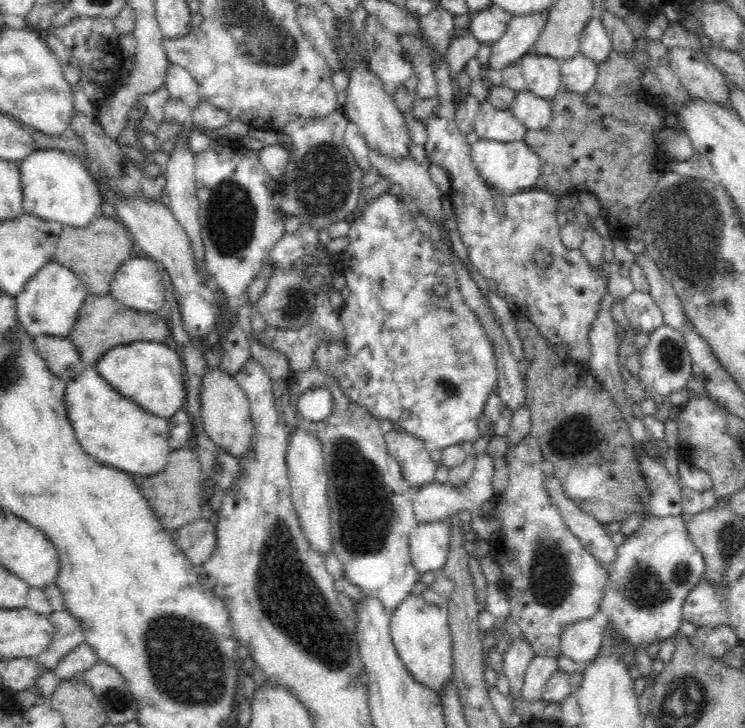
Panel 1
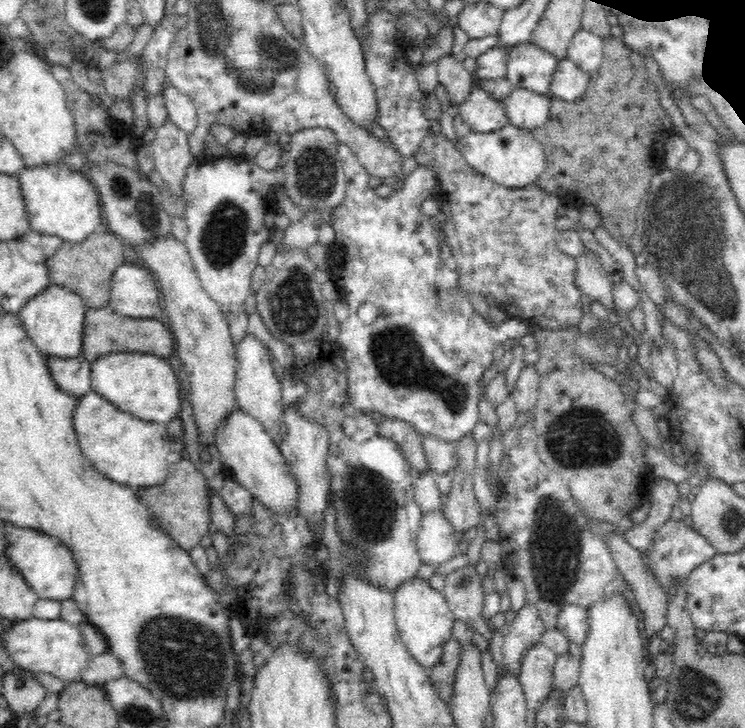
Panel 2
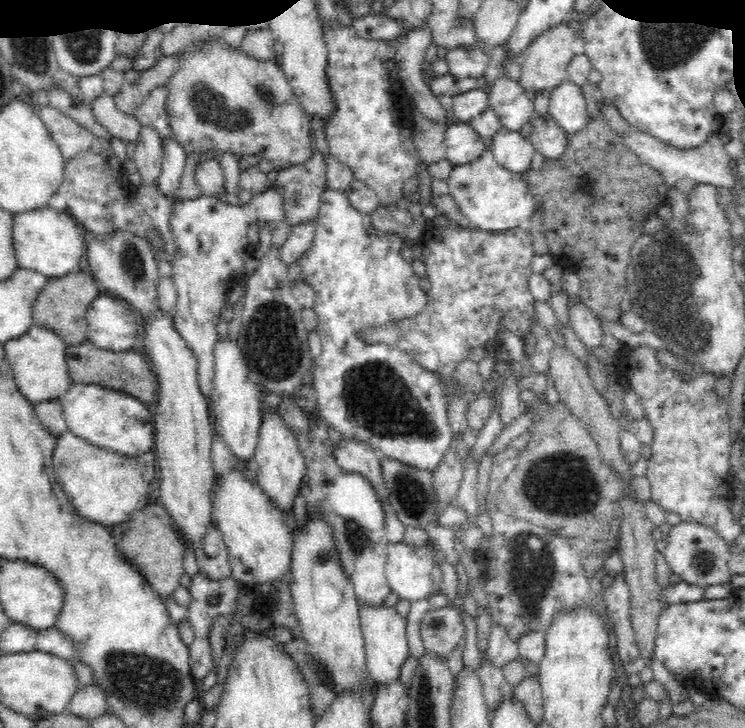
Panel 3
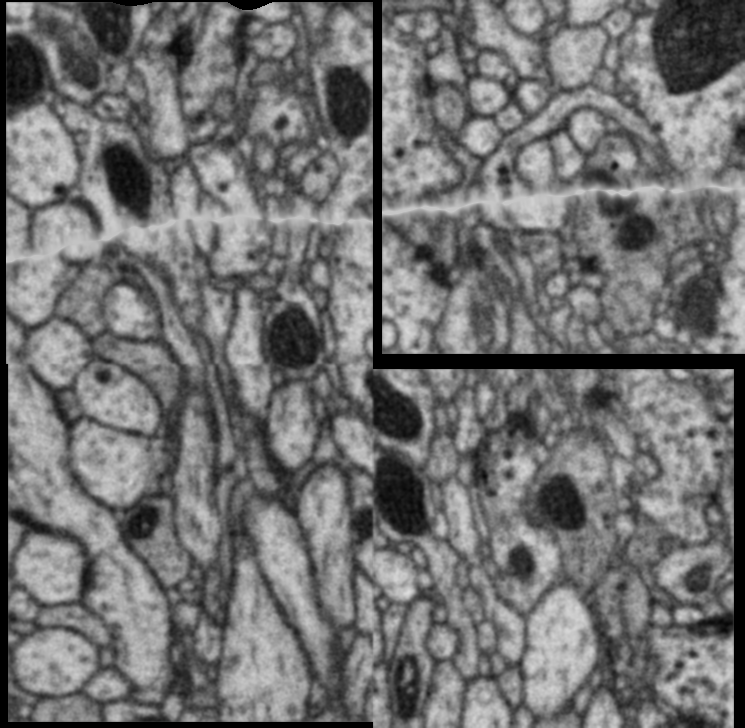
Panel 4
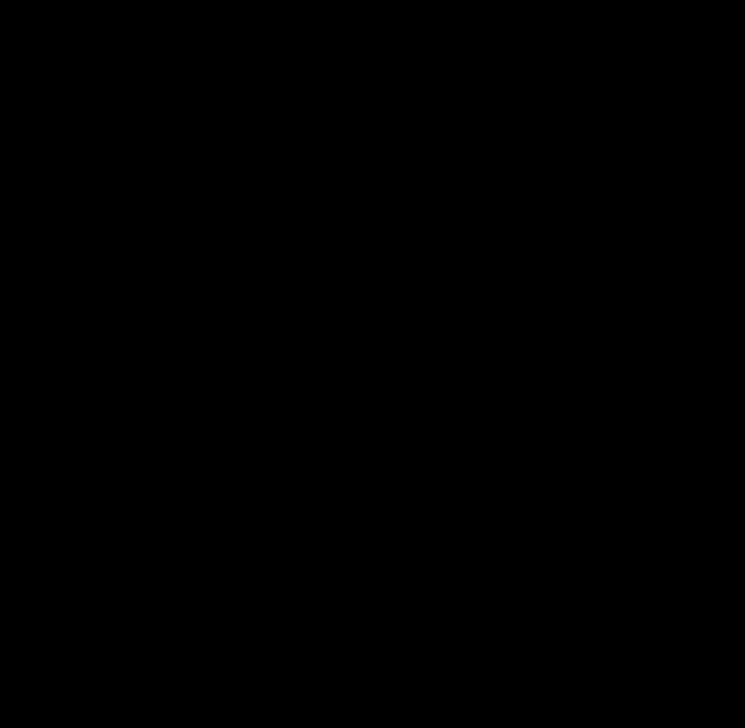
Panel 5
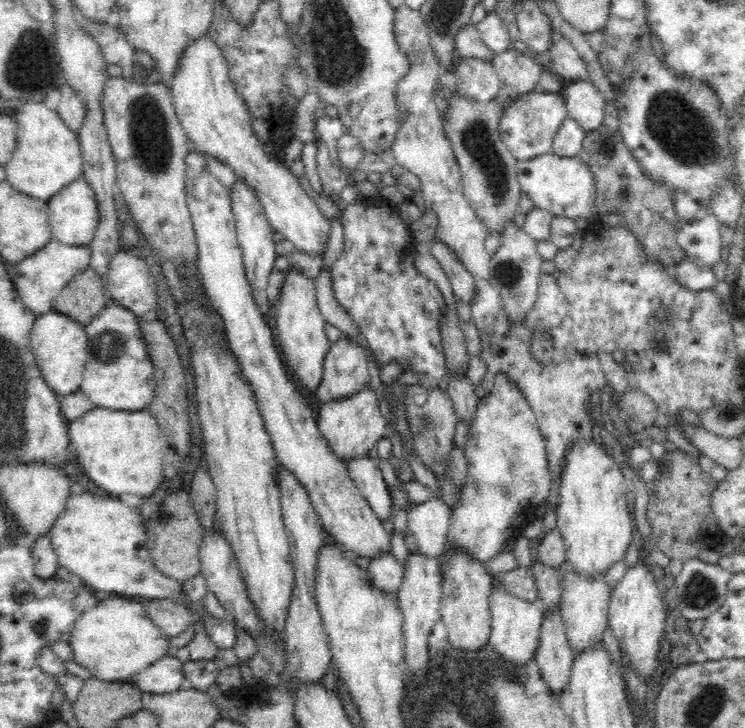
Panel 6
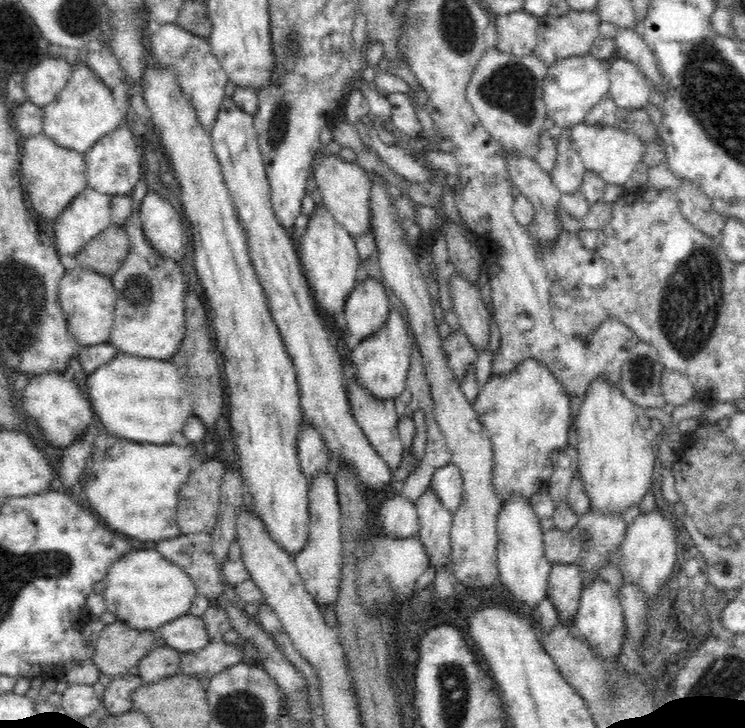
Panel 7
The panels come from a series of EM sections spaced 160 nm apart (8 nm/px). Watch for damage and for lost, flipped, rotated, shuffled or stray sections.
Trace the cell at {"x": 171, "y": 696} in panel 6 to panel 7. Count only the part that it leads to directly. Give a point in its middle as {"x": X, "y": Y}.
{"x": 216, "y": 656}

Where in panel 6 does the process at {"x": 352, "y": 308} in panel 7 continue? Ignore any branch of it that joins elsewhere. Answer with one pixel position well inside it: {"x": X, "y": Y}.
{"x": 345, "y": 371}

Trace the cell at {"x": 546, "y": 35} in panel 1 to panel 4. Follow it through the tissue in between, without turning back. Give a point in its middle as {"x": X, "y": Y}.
{"x": 573, "y": 54}

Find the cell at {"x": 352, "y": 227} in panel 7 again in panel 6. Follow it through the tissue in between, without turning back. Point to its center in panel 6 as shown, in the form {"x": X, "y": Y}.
{"x": 214, "y": 117}

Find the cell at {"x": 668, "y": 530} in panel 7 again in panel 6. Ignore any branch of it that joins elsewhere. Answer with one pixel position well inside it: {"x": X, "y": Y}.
{"x": 636, "y": 612}

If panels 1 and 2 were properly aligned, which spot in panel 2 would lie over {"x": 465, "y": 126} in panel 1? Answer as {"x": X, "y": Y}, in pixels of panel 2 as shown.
{"x": 458, "y": 125}

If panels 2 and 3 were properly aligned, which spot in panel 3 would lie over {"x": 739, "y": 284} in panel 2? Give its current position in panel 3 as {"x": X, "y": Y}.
{"x": 718, "y": 332}

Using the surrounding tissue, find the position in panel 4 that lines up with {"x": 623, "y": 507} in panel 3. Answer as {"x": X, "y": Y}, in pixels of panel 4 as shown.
{"x": 615, "y": 528}

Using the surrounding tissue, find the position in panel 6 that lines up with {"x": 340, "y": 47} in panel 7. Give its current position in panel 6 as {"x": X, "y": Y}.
{"x": 298, "y": 93}

